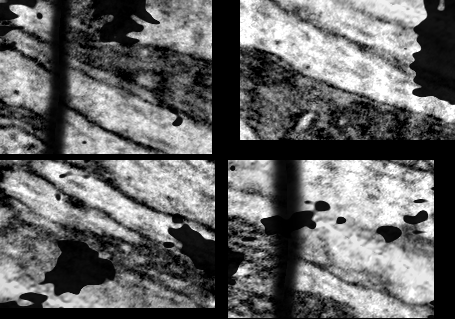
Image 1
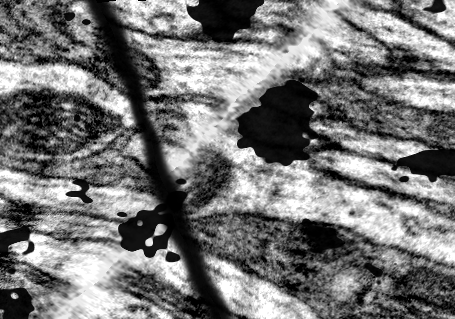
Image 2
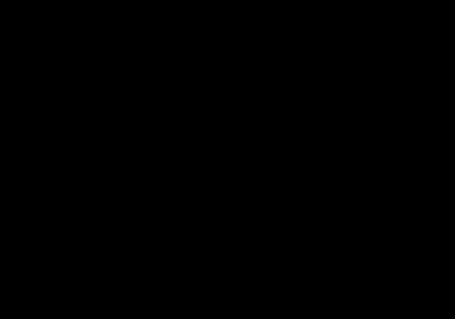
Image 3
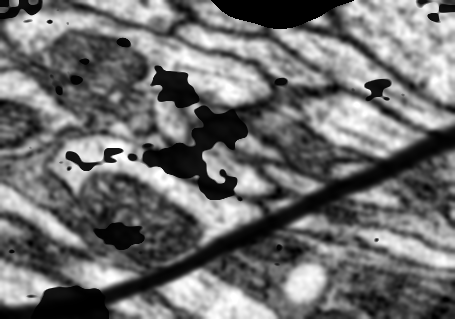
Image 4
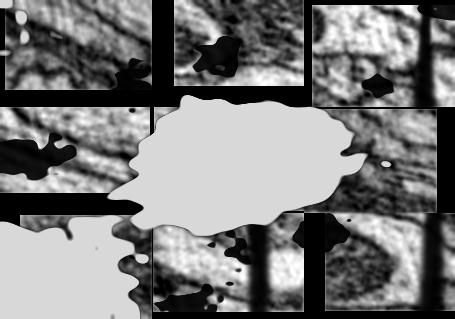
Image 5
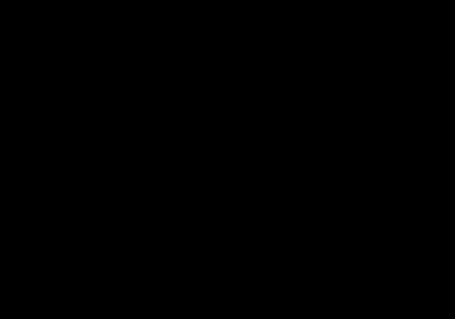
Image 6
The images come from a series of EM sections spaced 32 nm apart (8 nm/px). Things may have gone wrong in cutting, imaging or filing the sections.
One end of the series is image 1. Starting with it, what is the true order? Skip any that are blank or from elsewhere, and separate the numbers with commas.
1, 2, 4, 5

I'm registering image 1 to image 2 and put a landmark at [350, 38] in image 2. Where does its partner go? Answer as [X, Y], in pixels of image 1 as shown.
[25, 185]

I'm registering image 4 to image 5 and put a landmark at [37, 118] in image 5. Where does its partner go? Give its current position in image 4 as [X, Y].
[382, 58]

